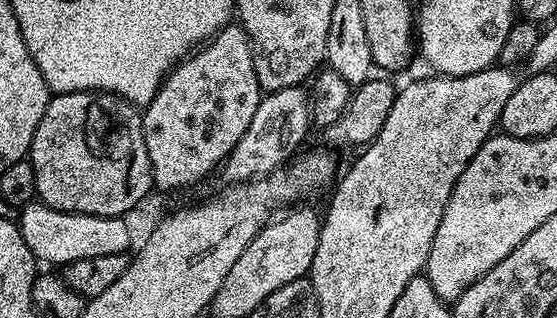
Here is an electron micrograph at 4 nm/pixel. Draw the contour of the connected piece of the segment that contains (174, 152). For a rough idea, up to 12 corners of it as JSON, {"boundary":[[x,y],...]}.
{"boundary":[[224,25],[178,61],[141,119],[154,186],[199,184],[263,90]]}

